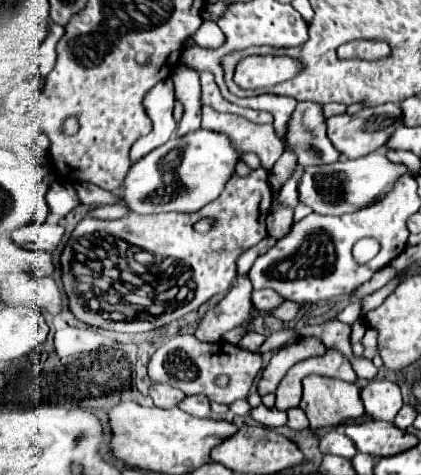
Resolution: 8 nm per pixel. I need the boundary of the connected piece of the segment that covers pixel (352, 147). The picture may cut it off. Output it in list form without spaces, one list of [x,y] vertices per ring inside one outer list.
[[[393,102],[375,106],[375,108],[363,108],[357,114],[339,114],[327,119],[327,136],[333,142],[333,146],[339,150],[339,153],[347,158],[359,158],[375,152],[381,148],[389,136],[401,126],[401,108]]]

